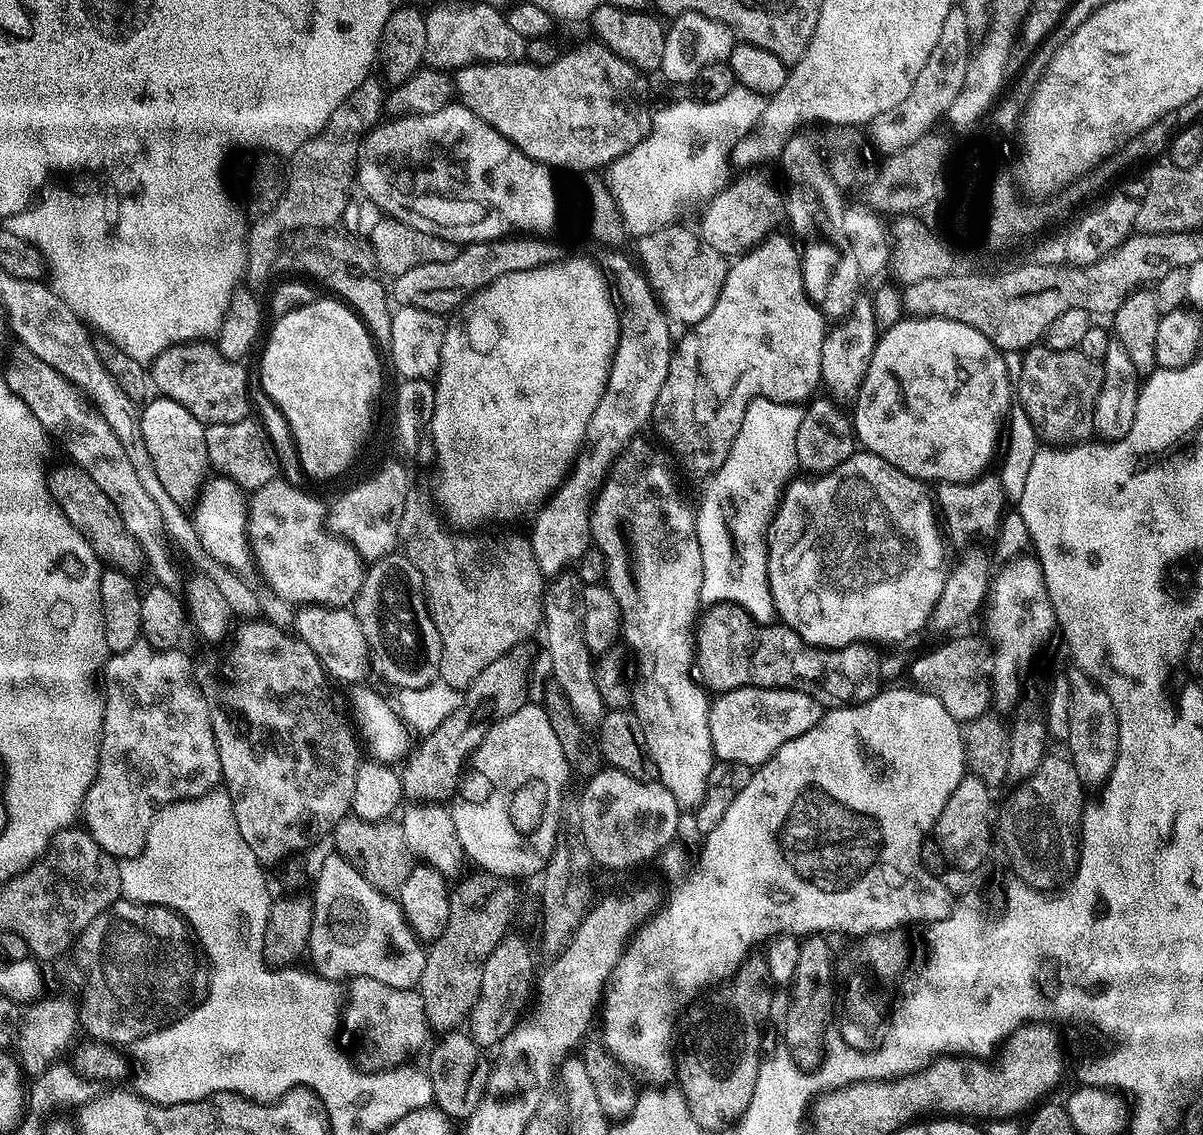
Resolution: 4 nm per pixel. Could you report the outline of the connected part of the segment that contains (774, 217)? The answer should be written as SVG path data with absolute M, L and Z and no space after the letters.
M740 174L736 180L724 185L707 203L708 210L700 220L699 235L702 239L720 251L724 257L739 258L745 252L756 247L766 236L773 235L776 228L785 219L785 193L780 192L764 176Z

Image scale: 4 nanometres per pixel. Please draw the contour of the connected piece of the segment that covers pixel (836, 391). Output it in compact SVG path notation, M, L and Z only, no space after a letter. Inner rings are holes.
M858 298L834 328L827 329L822 342L822 370L820 383L827 399L837 406L851 405L856 395L860 393L862 382L866 378L866 370L870 370L870 358L876 349L878 329L875 324L872 301L868 298Z

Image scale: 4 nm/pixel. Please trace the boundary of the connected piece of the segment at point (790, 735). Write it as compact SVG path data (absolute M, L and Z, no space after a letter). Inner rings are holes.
M735 688L721 692L708 710L710 742L716 760L733 760L749 766L767 762L798 734L806 734L820 721L822 706L814 698L789 688Z

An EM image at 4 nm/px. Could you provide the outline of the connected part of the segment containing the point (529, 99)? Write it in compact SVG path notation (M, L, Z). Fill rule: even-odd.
M599 42L592 44L580 44L573 52L565 51L550 66L539 68L536 64L527 62L513 62L510 64L471 64L465 68L457 68L454 72L454 96L459 103L470 109L478 118L482 118L498 134L505 136L522 154L526 154L531 160L538 160L541 164L547 164L553 170L559 168L580 168L579 170L604 170L613 160L626 154L632 147L637 146L651 130L652 117L650 109L644 105L644 80L645 77L630 62L618 58L607 46Z

